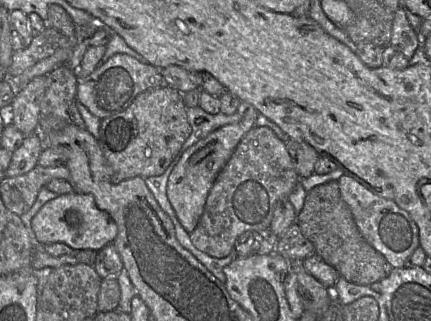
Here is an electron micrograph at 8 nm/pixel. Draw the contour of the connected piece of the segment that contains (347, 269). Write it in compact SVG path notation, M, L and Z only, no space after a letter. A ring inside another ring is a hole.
M329 181L308 191L303 208L296 216L296 223L303 236L313 244L314 253L350 283L371 286L385 279L393 269L360 234L341 196L338 181Z

